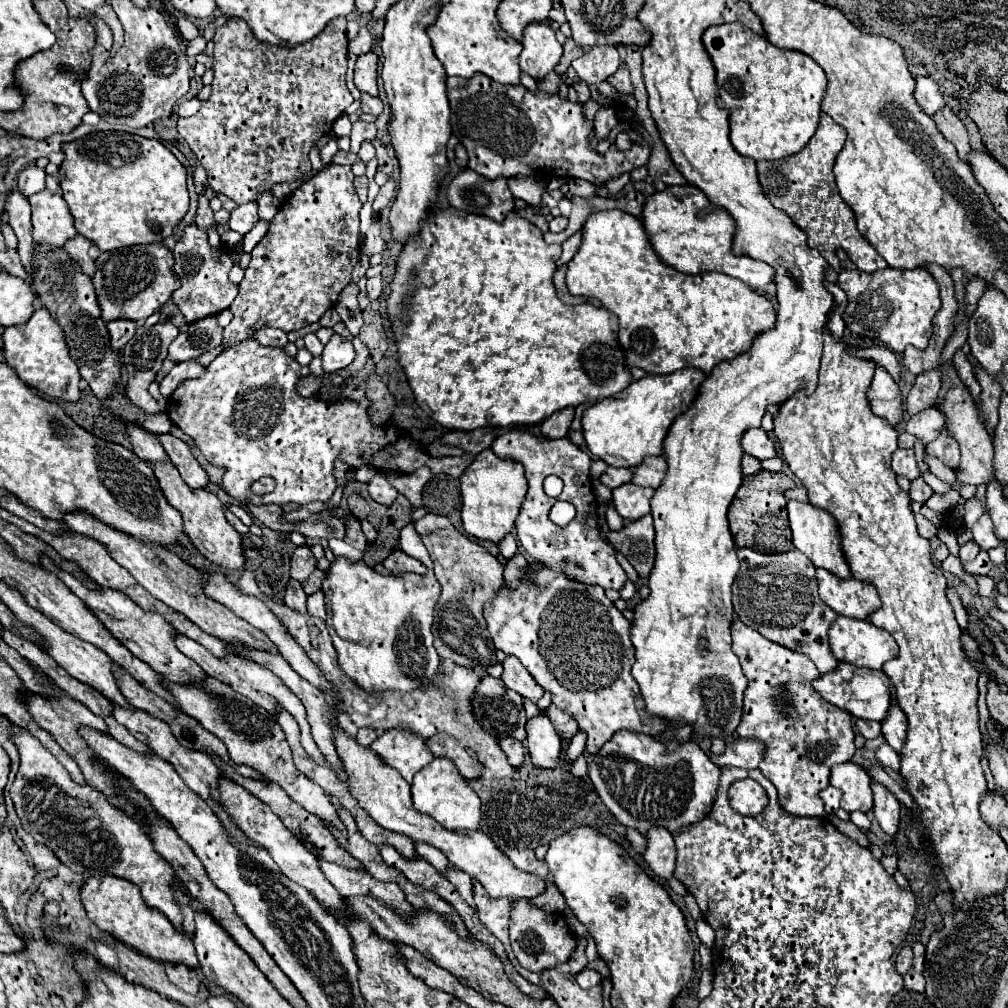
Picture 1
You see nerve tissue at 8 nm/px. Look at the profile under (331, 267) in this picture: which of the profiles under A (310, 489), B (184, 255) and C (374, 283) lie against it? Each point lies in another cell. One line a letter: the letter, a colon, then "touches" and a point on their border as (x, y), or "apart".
A: touches (238, 343)
B: touches (234, 297)
C: apart

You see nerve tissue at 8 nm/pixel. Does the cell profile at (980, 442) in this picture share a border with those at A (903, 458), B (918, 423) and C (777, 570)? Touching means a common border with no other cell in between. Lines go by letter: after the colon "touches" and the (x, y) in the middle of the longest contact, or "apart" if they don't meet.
A: apart
B: touches (941, 413)
C: apart

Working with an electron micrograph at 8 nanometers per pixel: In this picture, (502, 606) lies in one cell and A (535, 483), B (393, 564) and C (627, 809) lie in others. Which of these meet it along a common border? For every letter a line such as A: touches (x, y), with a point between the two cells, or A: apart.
A: touches (567, 576)
B: apart
C: touches (614, 734)

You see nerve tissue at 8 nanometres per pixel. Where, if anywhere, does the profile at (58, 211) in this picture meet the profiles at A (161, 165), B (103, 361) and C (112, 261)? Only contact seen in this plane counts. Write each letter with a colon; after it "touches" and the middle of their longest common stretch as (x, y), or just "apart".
A: touches (69, 211)
B: touches (48, 248)
C: apart

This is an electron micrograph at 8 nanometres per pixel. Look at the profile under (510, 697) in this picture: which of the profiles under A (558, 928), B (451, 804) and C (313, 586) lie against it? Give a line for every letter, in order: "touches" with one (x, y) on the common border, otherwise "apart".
A: apart
B: apart
C: apart

